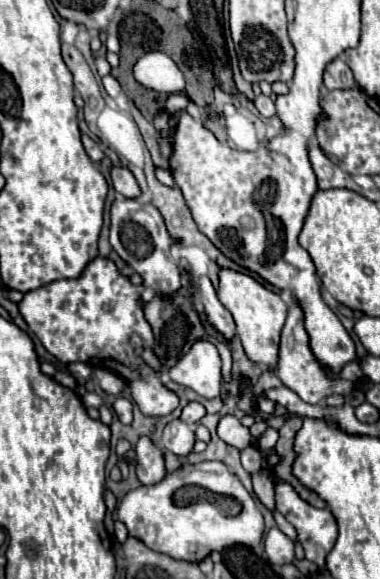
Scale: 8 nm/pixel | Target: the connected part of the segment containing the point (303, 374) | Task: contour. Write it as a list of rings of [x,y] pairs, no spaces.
[[[298,300],[292,302],[290,310],[288,310],[288,318],[286,324],[282,328],[282,338],[280,338],[280,354],[278,354],[278,364],[276,364],[276,374],[282,380],[282,384],[290,390],[294,390],[304,402],[308,404],[318,404],[320,400],[324,400],[330,394],[344,394],[350,396],[354,392],[354,384],[346,382],[346,380],[336,380],[336,378],[328,378],[324,374],[324,370],[320,368],[318,360],[314,360],[314,352],[310,352],[310,336],[304,328],[304,312],[302,306],[298,304]]]

